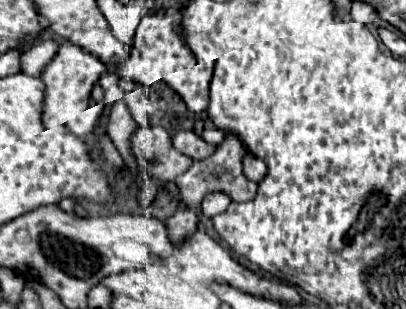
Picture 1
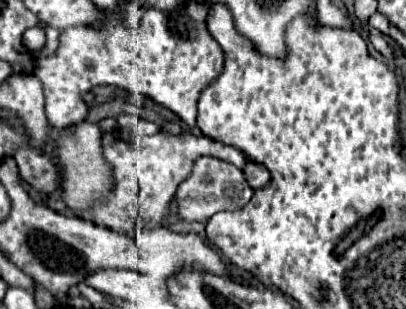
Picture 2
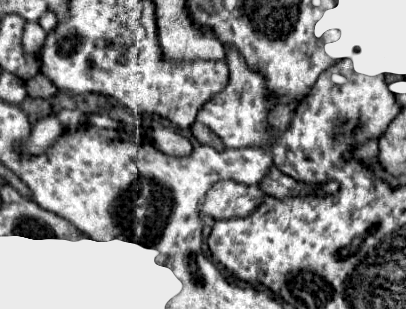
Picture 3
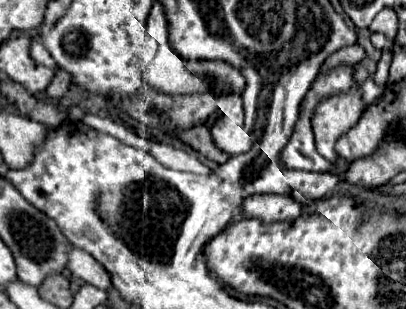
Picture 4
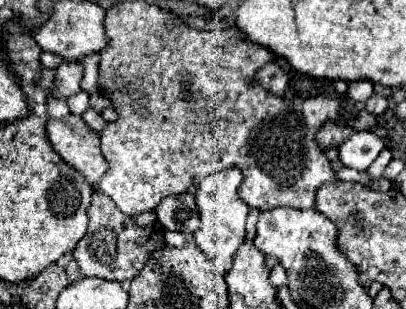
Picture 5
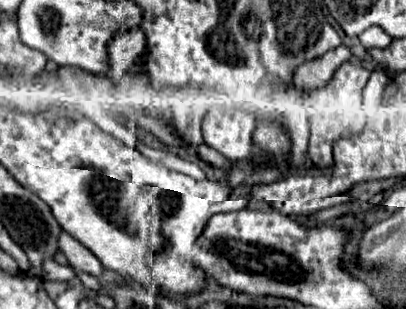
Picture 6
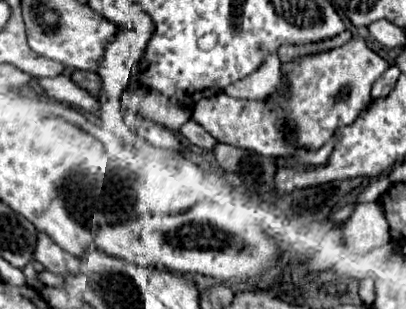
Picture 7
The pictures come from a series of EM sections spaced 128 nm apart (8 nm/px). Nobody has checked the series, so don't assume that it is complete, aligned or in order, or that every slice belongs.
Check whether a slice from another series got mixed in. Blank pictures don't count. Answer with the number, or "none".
5

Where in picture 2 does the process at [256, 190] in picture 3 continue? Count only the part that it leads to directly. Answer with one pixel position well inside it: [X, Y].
[216, 186]

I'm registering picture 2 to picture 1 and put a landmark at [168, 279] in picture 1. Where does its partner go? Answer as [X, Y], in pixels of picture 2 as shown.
[159, 282]

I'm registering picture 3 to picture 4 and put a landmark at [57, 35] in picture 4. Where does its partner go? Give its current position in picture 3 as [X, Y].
[50, 28]

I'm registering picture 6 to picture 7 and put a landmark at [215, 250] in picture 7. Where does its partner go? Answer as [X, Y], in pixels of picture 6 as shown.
[221, 259]

